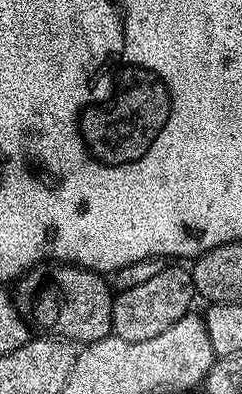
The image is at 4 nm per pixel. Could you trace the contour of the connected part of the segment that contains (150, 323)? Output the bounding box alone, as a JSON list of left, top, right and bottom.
[112,265,195,343]

